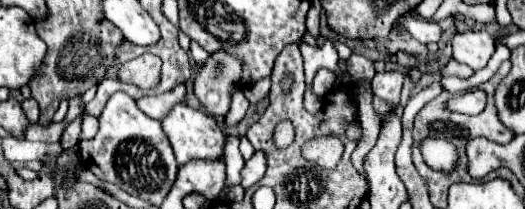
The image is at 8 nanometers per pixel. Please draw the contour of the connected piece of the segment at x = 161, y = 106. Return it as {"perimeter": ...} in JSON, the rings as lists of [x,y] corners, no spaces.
{"perimeter":[[[180,84],[176,86],[172,92],[166,92],[166,94],[156,94],[156,96],[144,96],[140,100],[136,100],[138,108],[148,114],[150,118],[156,118],[156,120],[162,120],[164,114],[168,114],[168,110],[172,110],[172,106],[184,102],[186,98],[186,86]]]}

